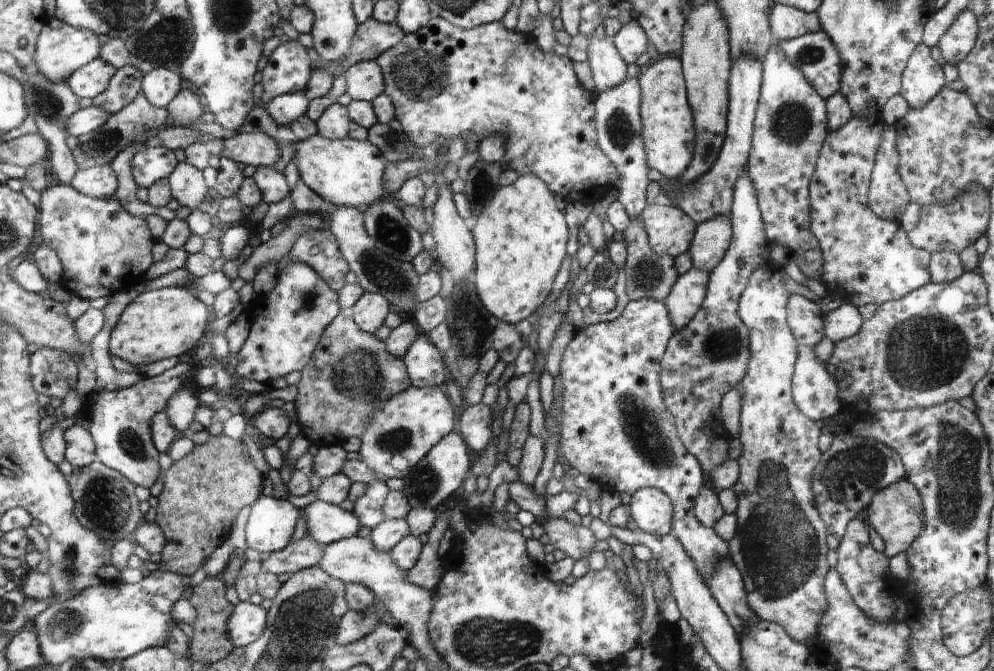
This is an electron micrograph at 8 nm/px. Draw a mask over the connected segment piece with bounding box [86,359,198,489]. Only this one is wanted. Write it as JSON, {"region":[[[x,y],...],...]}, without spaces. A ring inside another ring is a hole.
{"region":[[[198,360],[191,366],[178,362],[174,368],[153,377],[143,377],[129,388],[99,393],[93,406],[86,408],[90,413],[89,427],[95,442],[96,460],[124,476],[134,486],[150,489],[160,476],[158,452],[154,448],[154,438],[151,434],[151,424],[154,417],[170,402],[170,399],[186,378],[194,374]]]}

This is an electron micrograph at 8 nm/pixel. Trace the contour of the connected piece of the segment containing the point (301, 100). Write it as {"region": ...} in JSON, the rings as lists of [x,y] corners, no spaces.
{"region":[[[290,93],[271,100],[266,106],[262,105],[270,117],[284,128],[304,116],[308,106],[309,101],[304,93]]]}

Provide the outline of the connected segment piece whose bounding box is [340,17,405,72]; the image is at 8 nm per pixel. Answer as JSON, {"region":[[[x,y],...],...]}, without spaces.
{"region":[[[372,17],[359,24],[351,42],[347,59],[340,66],[345,72],[358,62],[377,60],[386,50],[399,44],[405,33],[396,22],[380,23]]]}

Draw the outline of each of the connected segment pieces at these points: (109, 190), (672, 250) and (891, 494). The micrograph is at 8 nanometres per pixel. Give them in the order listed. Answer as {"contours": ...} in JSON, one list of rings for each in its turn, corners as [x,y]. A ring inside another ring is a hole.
{"contours":[[[[111,164],[82,168],[74,180],[72,186],[85,196],[95,198],[113,198],[119,189],[119,180]]],[[[659,200],[653,204],[647,204],[641,218],[644,222],[646,233],[648,233],[649,244],[656,254],[666,254],[666,256],[676,259],[678,254],[684,255],[690,251],[695,237],[694,222],[678,206]]],[[[906,478],[901,479],[875,495],[865,518],[886,544],[884,552],[888,552],[888,557],[894,557],[908,551],[908,548],[923,533],[922,498],[914,485],[908,482]]]]}

